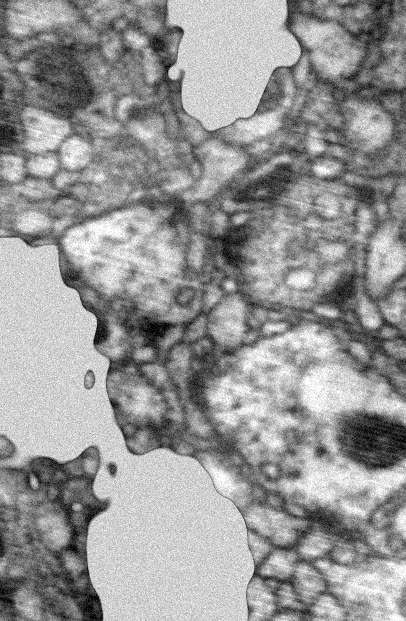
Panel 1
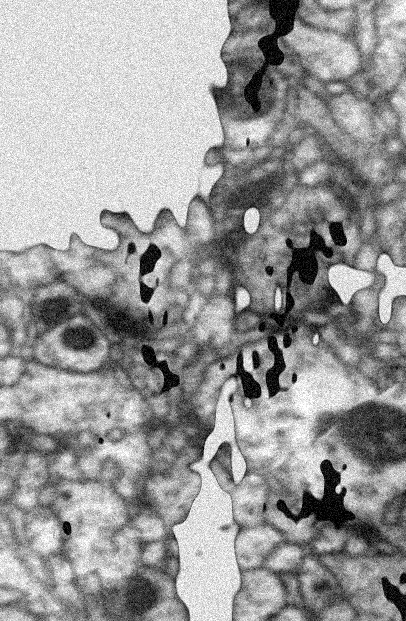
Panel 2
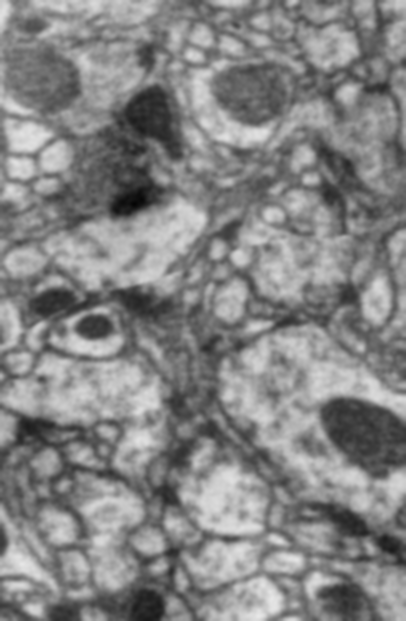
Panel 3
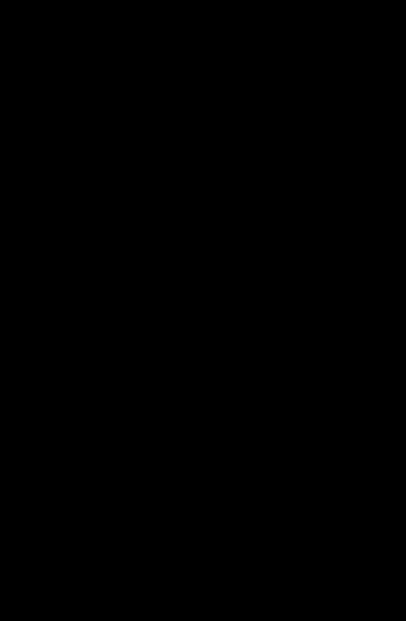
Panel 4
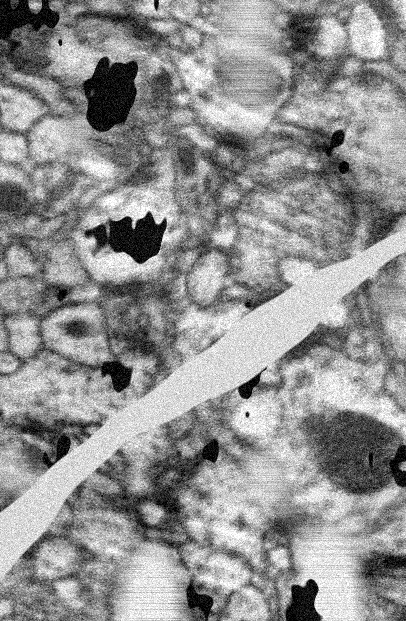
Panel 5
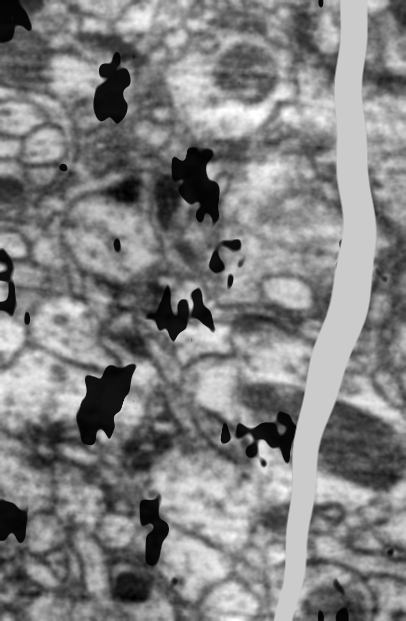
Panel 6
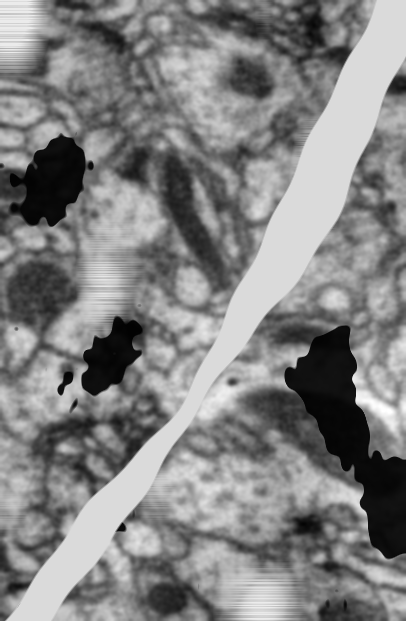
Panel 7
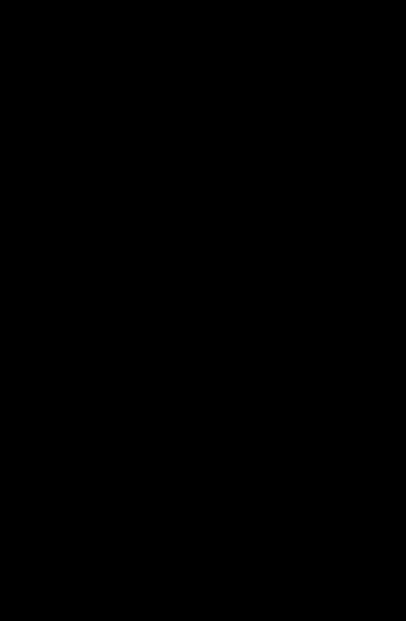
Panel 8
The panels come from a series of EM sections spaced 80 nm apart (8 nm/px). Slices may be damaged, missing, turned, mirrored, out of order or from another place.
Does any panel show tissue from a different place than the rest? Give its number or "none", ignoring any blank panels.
none

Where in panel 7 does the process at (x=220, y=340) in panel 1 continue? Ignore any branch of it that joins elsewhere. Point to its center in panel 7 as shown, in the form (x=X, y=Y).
(x=193, y=287)

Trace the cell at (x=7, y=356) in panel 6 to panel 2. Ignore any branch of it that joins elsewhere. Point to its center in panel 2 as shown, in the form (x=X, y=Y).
(x=11, y=308)

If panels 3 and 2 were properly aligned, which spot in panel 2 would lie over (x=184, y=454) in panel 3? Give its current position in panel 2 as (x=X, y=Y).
(x=164, y=463)

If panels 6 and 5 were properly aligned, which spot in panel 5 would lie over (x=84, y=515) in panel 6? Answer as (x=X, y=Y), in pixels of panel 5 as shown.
(x=109, y=544)

